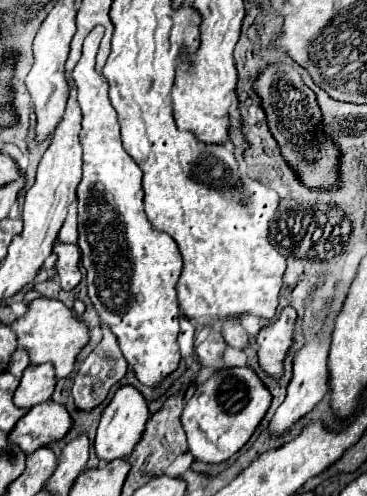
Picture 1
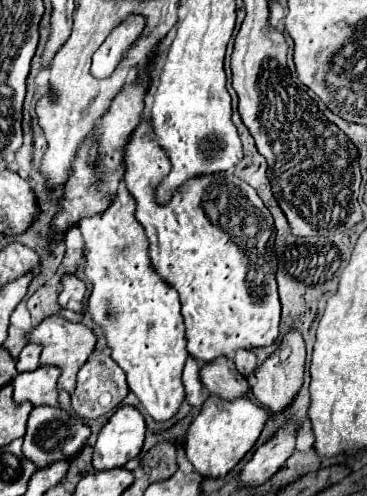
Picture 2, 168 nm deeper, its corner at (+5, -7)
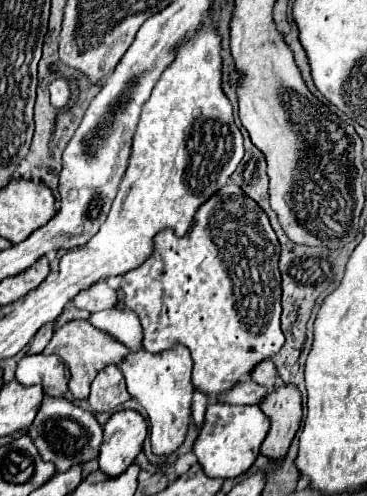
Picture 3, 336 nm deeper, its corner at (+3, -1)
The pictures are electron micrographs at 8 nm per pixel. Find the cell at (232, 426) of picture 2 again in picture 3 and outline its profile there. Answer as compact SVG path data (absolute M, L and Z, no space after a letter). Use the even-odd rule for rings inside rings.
M213 403L207 407L205 423L199 431L199 437L193 445L193 453L199 459L199 465L207 473L207 477L219 479L233 479L243 475L257 459L259 447L267 435L269 421L259 405L227 405L227 403Z

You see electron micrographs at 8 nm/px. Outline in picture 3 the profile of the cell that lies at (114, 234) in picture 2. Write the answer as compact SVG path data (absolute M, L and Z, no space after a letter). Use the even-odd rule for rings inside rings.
M185 347L169 349L167 353L151 355L147 351L129 353L129 357L119 365L127 379L129 393L145 407L151 423L151 451L157 457L167 457L179 449L185 441L187 427L191 423L191 369L193 361Z

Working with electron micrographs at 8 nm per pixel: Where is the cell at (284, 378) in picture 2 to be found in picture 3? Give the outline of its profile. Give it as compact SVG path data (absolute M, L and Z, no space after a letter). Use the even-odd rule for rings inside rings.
M281 383L263 399L261 409L271 421L271 429L261 445L261 455L273 461L283 461L299 429L301 395L297 387Z

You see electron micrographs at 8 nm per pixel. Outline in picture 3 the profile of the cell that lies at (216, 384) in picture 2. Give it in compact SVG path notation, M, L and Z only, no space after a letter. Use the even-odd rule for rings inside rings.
M243 381L243 383L237 383L231 391L223 393L221 401L231 403L231 405L259 405L267 393L269 391L259 387L257 383Z

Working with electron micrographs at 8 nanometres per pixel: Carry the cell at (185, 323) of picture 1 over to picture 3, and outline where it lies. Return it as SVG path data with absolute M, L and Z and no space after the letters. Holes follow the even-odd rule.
M199 391L193 393L193 423L197 427L201 427L203 419L205 419L205 409L207 409L207 397Z

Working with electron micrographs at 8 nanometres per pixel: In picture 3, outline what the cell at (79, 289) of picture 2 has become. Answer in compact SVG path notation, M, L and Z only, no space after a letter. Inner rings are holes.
M105 281L93 285L87 291L81 291L73 299L73 305L77 309L85 309L89 313L97 313L97 311L103 311L103 309L111 309L111 307L115 307L115 303L117 303L117 291L111 289Z

